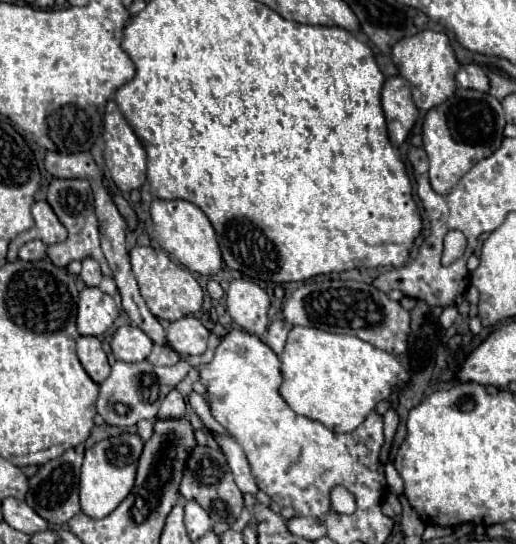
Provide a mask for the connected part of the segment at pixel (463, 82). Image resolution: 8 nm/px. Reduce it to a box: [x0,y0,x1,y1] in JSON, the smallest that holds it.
[457,63,491,93]

